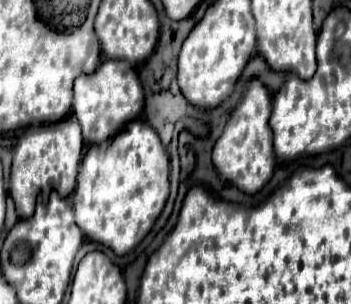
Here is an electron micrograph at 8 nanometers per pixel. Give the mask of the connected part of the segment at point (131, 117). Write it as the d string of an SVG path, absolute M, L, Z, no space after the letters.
M103 61L97 67L97 73L89 77L81 75L75 81L75 97L73 97L73 117L79 121L83 129L85 143L103 143L121 131L129 121L135 121L145 105L143 87L135 73L135 67L127 61Z

